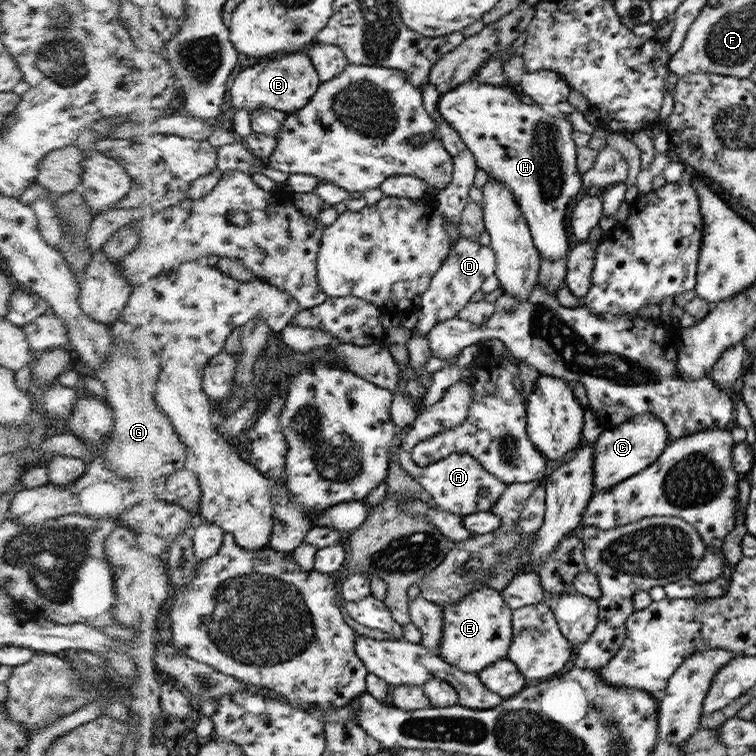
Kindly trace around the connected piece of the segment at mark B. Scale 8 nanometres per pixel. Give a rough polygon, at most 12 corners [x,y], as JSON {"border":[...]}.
{"border":[[294,53],[246,67],[234,110],[308,106],[322,83],[312,57]]}

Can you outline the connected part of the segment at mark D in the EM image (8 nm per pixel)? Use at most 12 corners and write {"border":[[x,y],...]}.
{"border":[[462,238],[433,277],[413,330],[457,317],[495,275],[496,256]]}

